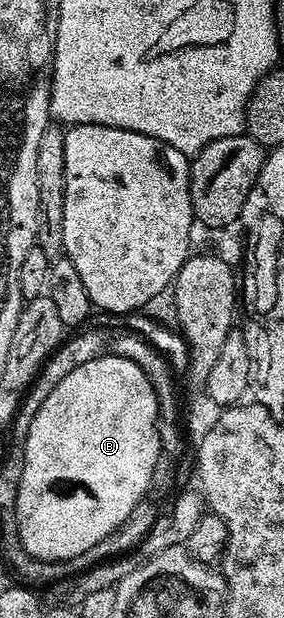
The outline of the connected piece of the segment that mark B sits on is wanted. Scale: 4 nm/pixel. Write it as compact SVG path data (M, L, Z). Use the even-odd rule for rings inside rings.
M97 357L82 366L75 367L69 375L60 380L59 385L54 391L43 400L41 406L34 408L29 421L29 434L25 437L25 462L23 463L23 479L19 483L17 492L17 526L19 527L19 540L23 547L35 559L40 561L70 561L83 551L88 551L90 547L95 547L111 531L115 531L129 518L131 511L140 501L146 500L148 489L153 485L153 472L157 466L157 461L161 458L161 440L157 430L157 393L151 387L147 375L131 359L122 357Z

